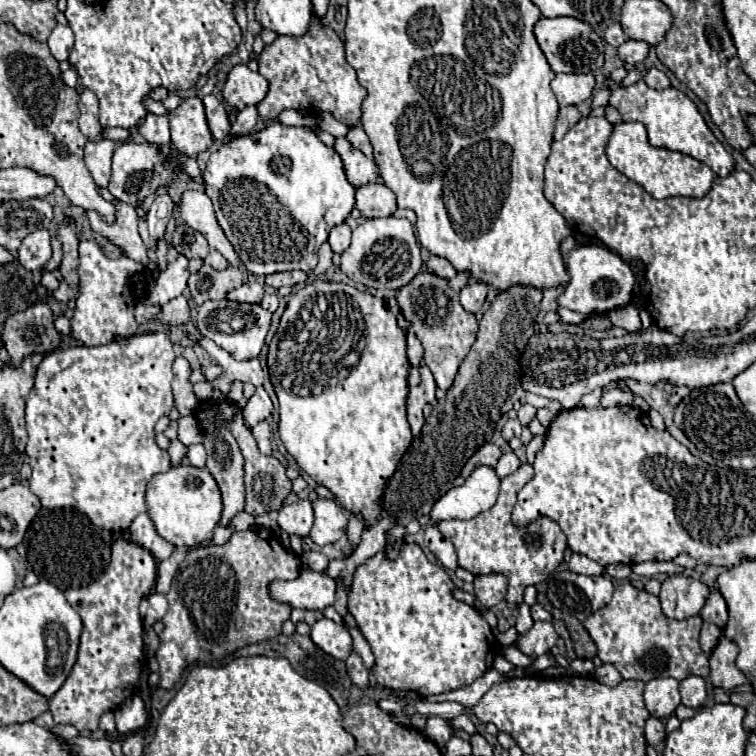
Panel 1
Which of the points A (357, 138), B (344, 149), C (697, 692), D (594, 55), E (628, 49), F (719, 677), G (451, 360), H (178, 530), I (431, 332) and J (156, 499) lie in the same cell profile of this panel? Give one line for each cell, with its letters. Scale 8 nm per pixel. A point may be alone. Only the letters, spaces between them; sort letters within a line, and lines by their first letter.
A
B
C
D
E
F
G I
H J

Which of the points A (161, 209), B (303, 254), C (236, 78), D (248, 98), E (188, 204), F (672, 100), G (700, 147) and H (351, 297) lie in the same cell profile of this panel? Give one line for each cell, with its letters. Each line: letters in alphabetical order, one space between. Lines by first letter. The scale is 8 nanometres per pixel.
A
B
C D
E
F G
H

